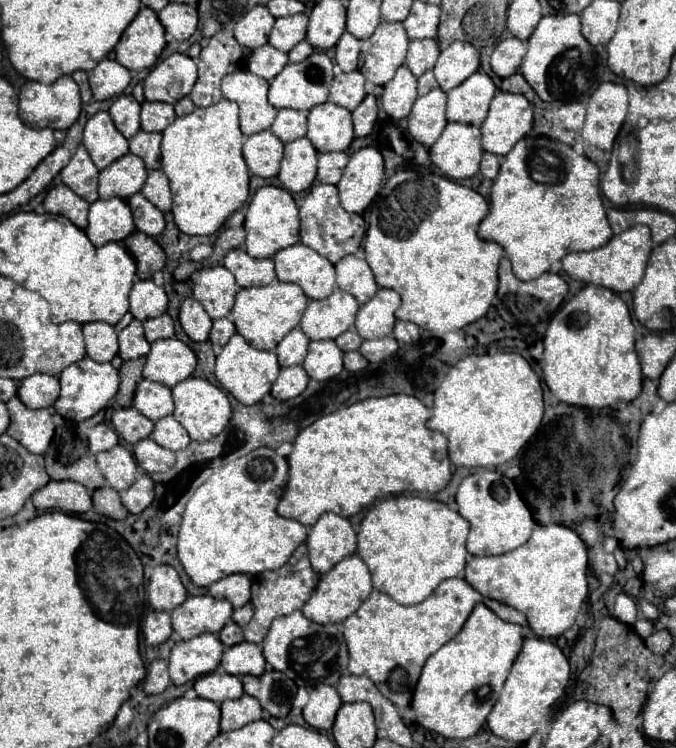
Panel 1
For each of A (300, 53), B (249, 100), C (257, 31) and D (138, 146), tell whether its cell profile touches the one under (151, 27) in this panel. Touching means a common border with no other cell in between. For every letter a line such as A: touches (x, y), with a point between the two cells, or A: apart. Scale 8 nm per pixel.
A: apart
B: apart
C: apart
D: apart

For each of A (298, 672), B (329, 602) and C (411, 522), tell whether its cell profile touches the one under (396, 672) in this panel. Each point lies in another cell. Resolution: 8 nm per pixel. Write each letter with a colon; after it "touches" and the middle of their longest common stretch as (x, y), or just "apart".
A: touches (346, 647)
B: touches (359, 605)
C: touches (416, 602)

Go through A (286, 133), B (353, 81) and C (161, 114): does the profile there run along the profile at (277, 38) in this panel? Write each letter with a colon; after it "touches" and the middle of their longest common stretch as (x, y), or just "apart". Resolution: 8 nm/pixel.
A: apart
B: apart
C: apart

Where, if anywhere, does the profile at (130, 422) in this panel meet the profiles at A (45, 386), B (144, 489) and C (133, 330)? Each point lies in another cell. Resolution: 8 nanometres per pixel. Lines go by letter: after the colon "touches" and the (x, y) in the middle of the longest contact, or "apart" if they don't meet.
A: apart
B: apart
C: apart

